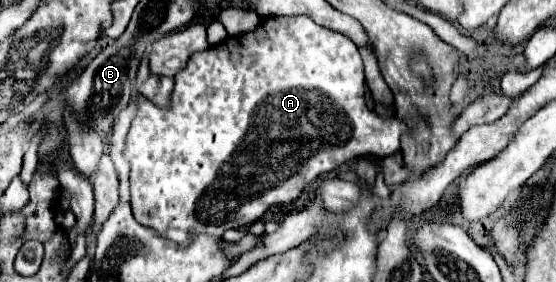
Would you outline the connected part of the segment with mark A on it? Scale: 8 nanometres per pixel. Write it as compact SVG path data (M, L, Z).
M270 16L264 18L262 24L248 34L226 38L224 42L210 46L204 52L196 52L190 56L188 66L174 76L176 86L172 92L172 102L170 108L160 110L154 106L148 98L140 96L136 106L136 118L132 120L132 126L126 136L126 146L124 146L124 158L130 162L130 192L132 192L132 214L134 218L144 224L154 228L160 236L170 238L178 244L186 244L190 236L194 234L212 234L212 236L222 236L230 228L244 228L254 224L264 216L264 212L272 206L282 206L290 204L296 200L304 186L314 182L316 178L340 168L344 162L354 160L358 156L390 156L400 150L400 136L408 130L404 122L398 118L382 118L376 112L370 112L364 102L364 66L362 58L358 52L358 46L350 42L346 36L332 32L328 28L318 26L306 16Z

